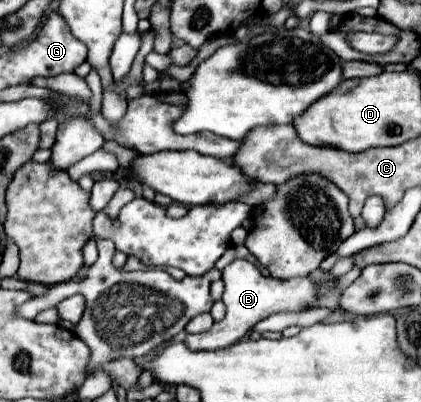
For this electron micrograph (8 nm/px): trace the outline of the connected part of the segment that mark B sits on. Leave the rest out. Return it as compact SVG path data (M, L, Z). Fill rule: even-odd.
M234 260L232 264L228 264L222 270L222 280L226 284L226 290L222 296L222 302L226 304L226 316L224 316L224 320L214 322L214 326L208 332L188 334L186 344L192 350L220 350L230 344L236 344L260 320L264 320L276 312L300 312L306 306L310 306L318 294L318 286L312 282L310 276L290 278L290 280L266 278L248 260Z

